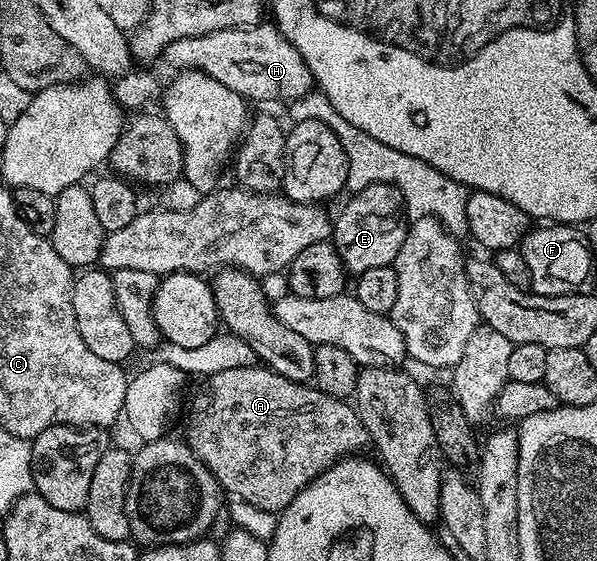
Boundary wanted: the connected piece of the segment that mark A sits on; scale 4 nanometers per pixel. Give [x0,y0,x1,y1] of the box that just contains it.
[184,365,369,514]

